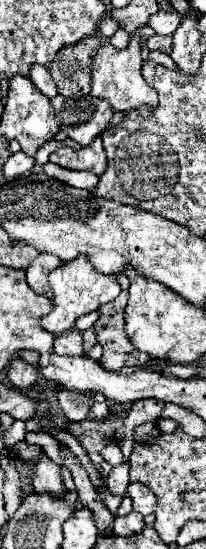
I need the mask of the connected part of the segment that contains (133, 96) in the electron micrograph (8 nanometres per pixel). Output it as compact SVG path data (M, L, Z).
M140 32L130 36L130 44L124 50L116 50L116 48L112 48L112 44L104 44L102 50L98 50L98 54L94 58L94 64L92 64L92 90L90 90L90 96L108 100L112 110L122 112L122 114L128 114L130 110L138 110L142 106L150 106L150 108L158 106L158 94L142 78Z

